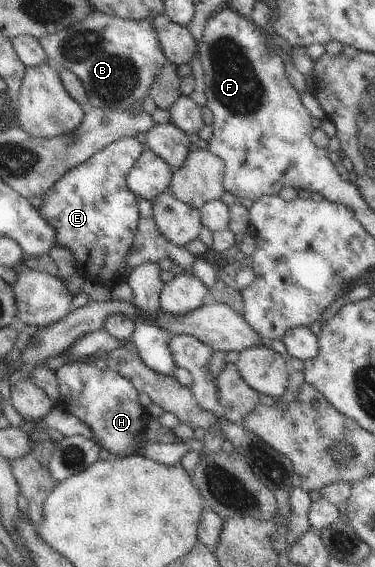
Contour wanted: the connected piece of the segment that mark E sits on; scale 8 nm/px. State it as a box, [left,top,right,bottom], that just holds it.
[37,137,144,288]

